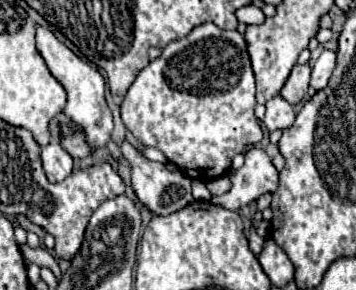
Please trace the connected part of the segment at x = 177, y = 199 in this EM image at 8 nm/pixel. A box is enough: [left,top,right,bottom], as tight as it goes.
[121,143,193,215]

